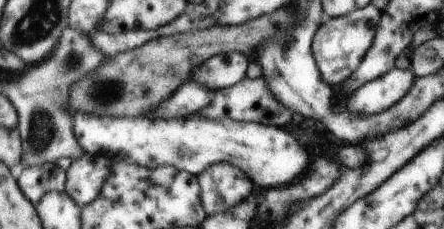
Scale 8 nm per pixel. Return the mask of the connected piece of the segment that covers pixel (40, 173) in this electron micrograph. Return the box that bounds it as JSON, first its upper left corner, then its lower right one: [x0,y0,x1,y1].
[20,164,67,205]

